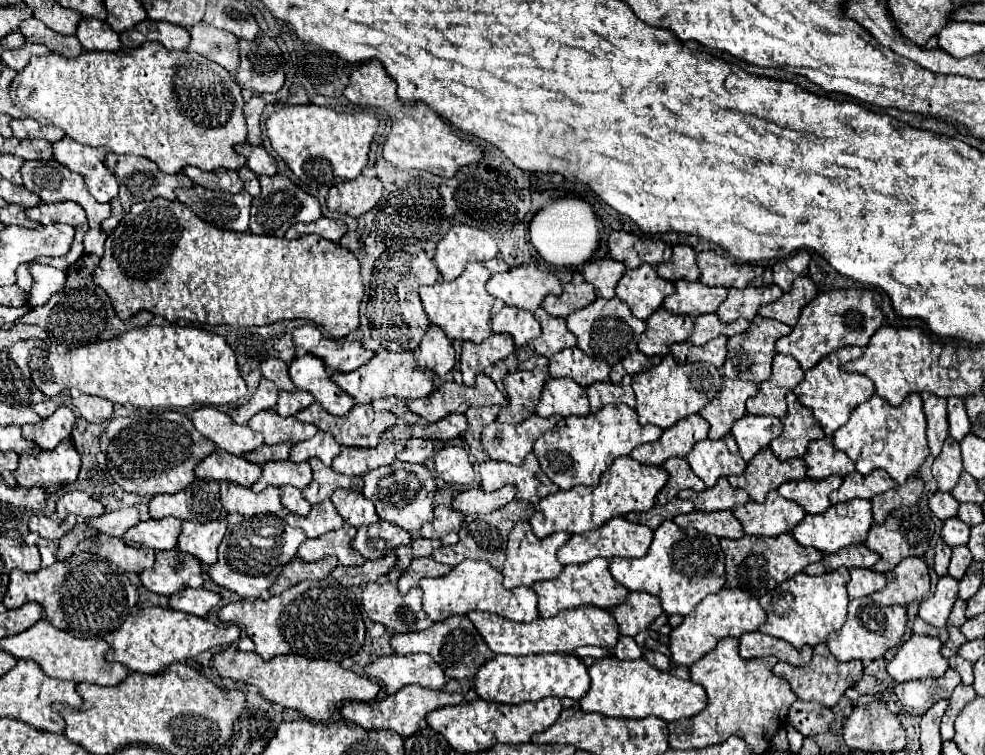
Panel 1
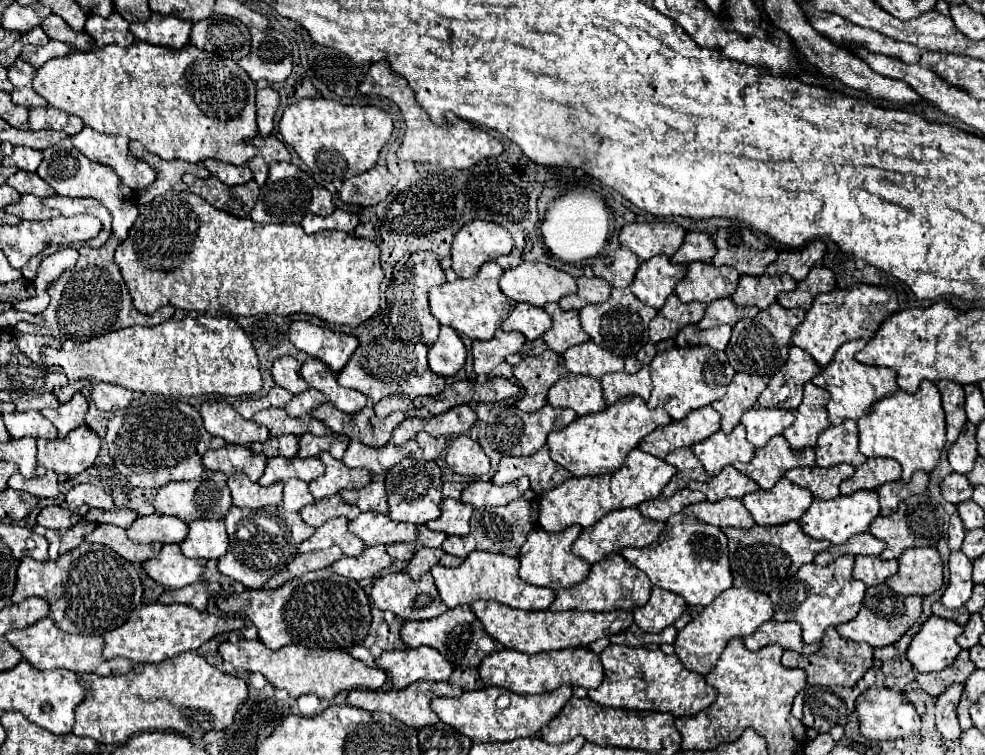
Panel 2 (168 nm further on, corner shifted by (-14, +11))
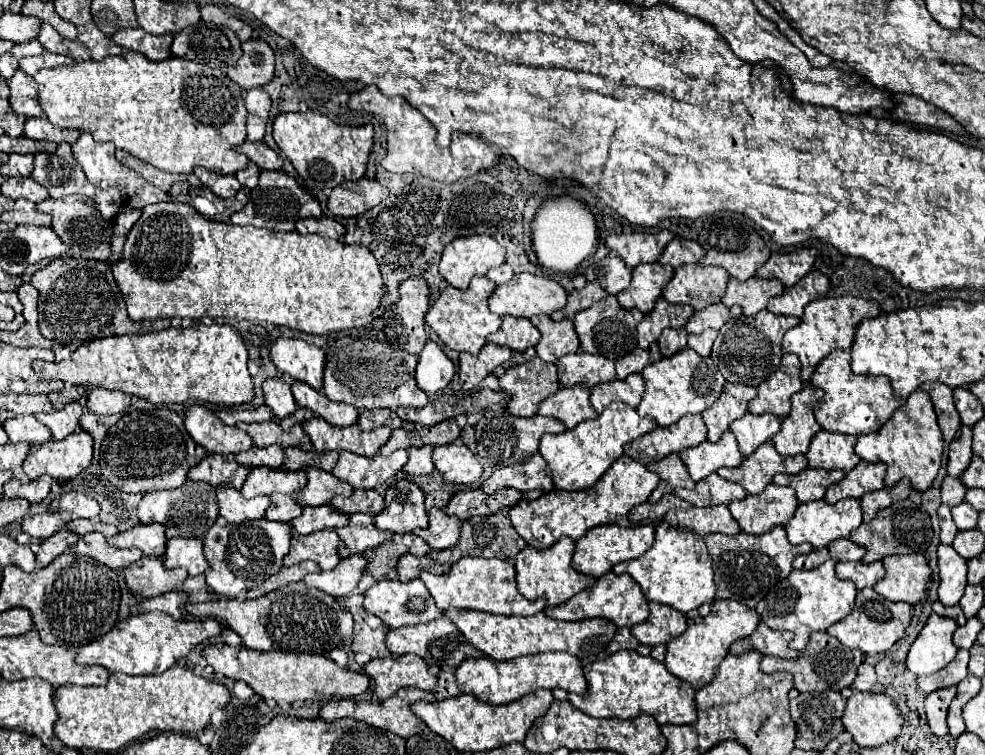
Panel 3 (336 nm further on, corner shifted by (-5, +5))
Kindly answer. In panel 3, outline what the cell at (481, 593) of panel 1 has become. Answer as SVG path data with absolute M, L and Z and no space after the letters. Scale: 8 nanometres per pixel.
M465 556L459 562L451 566L447 574L431 574L423 572L421 580L425 582L427 590L435 598L437 608L447 610L447 608L471 608L471 610L481 610L481 612L491 612L491 614L505 614L505 616L533 616L541 610L545 610L547 602L543 598L539 600L527 600L519 594L515 586L515 568L507 560L499 558L471 558Z

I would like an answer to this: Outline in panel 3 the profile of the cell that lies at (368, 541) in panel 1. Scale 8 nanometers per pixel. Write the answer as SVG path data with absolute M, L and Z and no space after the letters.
M351 514L349 524L337 528L337 532L341 538L341 546L339 546L341 558L361 554L365 550L373 550L375 546L393 540L393 532L379 530L373 522L373 516L367 514Z

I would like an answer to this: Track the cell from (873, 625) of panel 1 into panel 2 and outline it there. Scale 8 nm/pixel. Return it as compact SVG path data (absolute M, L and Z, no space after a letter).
M880 584L866 590L858 616L850 622L836 626L836 630L846 640L866 642L872 648L878 648L878 646L888 646L898 642L906 634L906 630L920 618L920 614L922 614L922 596L900 596L892 592L886 584Z

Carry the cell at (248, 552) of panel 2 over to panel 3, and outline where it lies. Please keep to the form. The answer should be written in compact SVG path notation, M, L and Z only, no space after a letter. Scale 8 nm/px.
M217 516L203 542L205 558L209 562L209 568L205 572L209 588L227 598L243 598L247 590L259 586L281 570L283 558L293 542L293 526L285 522L271 522L267 518L229 524L223 516Z

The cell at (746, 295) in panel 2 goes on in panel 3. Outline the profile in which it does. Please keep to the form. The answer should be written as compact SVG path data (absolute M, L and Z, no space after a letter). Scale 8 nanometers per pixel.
M731 278L727 292L723 296L725 306L741 306L745 316L753 316L765 310L769 298L781 296L785 286L779 280L763 280L763 278L749 278L745 282Z

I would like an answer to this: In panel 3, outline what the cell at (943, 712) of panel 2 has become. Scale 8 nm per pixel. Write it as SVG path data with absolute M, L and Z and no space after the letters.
M949 686L949 688L941 688L941 690L931 692L925 700L927 722L929 722L929 728L935 736L945 736L949 732L947 710L949 710L949 704L955 698L955 694L957 694L957 686Z

